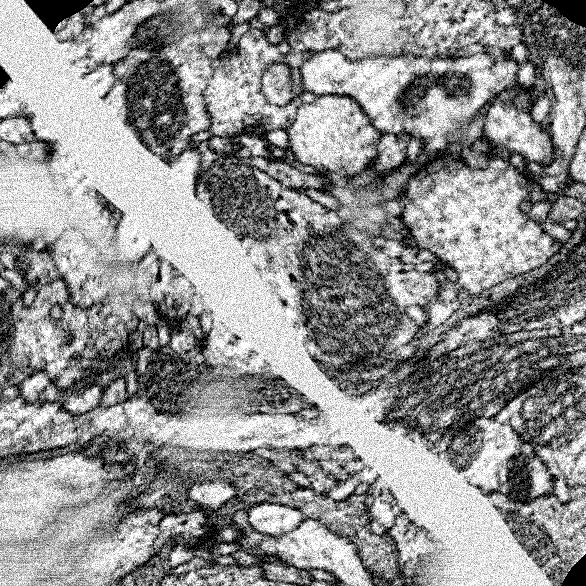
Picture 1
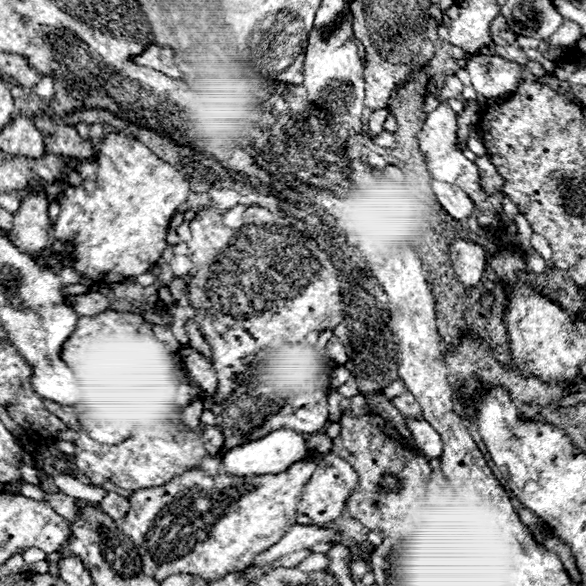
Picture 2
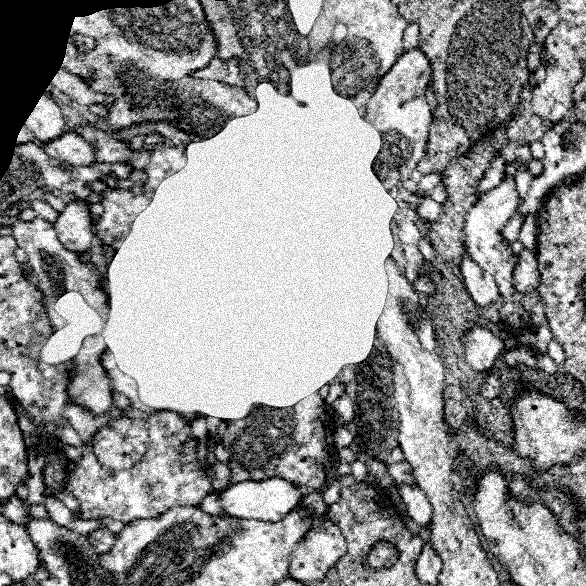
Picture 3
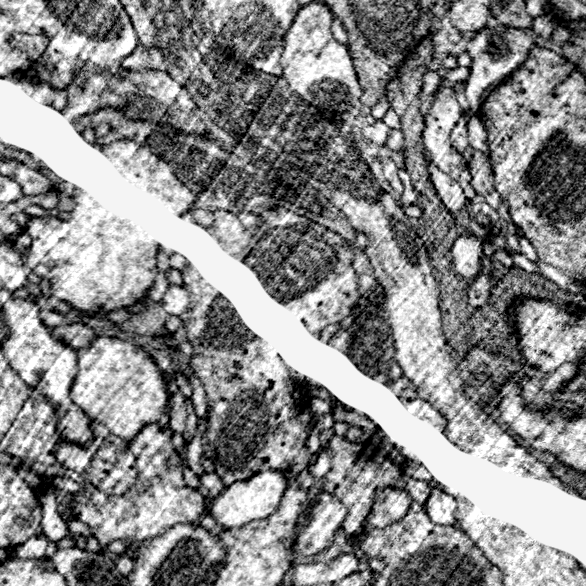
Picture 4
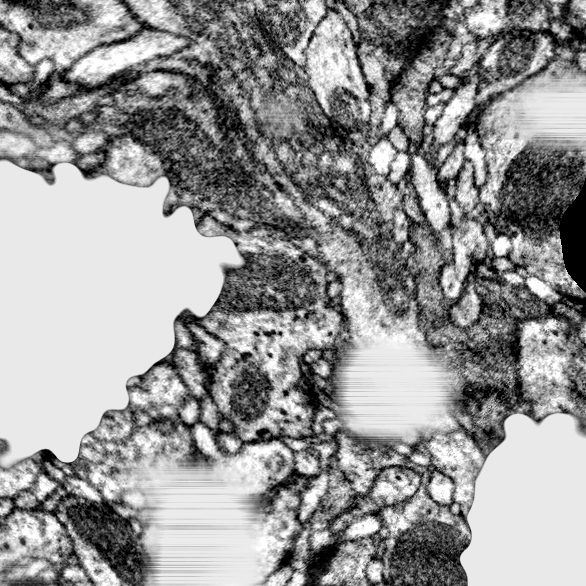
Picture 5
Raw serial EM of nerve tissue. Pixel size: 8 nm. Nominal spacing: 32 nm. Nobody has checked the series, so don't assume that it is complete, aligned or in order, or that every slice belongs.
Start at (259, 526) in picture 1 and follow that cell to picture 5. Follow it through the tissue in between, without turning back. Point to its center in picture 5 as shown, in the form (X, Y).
(436, 213)

